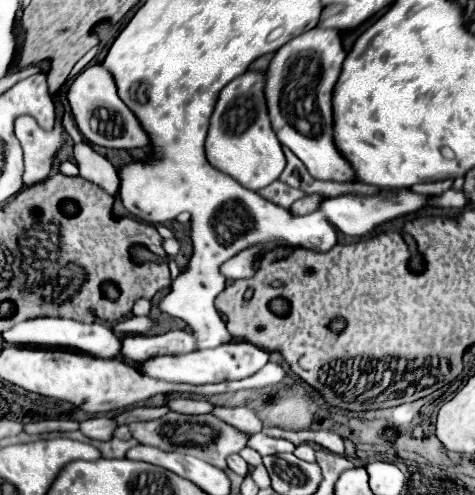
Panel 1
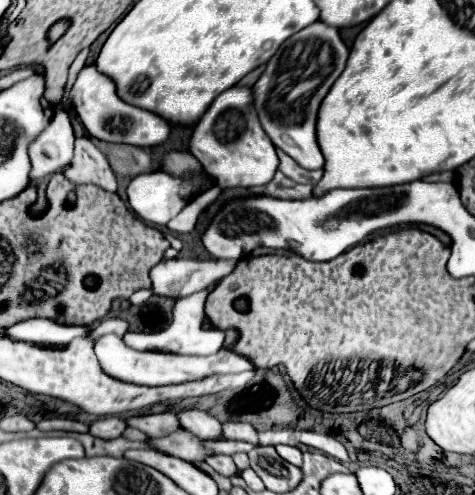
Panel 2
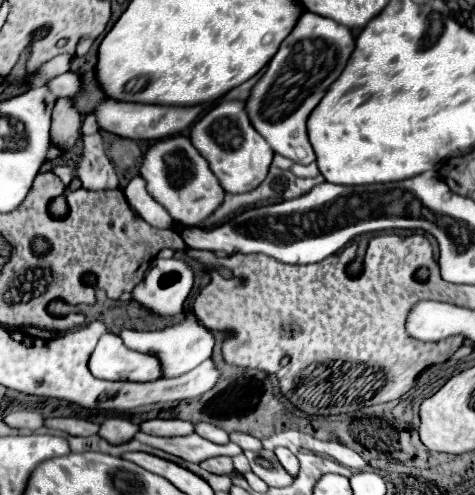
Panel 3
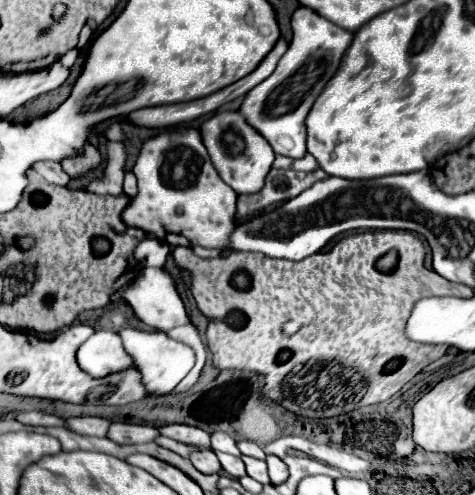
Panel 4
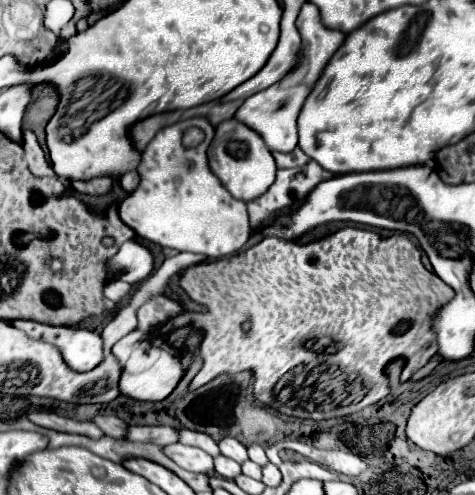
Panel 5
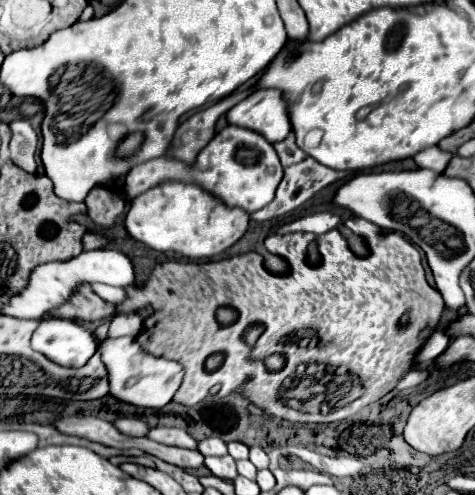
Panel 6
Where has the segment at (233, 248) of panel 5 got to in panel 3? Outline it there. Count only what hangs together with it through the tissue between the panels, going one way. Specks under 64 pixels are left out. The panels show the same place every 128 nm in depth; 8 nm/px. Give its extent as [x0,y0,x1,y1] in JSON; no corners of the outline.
[140,136,224,228]

